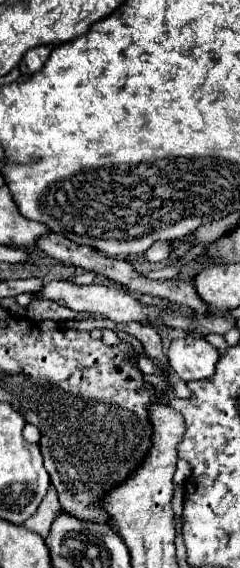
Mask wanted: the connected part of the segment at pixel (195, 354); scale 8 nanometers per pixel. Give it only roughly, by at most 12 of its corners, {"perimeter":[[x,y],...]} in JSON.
{"perimeter":[[204,337],[172,339],[170,367],[184,381],[214,375],[220,353]]}

